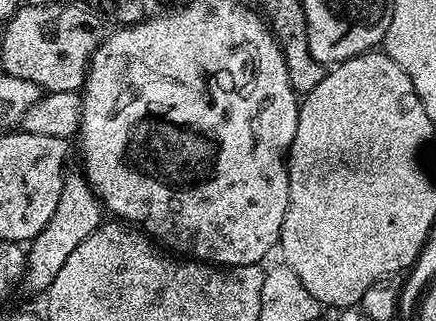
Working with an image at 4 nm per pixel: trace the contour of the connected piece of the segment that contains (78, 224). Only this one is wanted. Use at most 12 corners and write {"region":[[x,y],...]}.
{"region":[[66,171],[51,222],[27,248],[33,292],[103,222],[101,201],[80,171]]}

